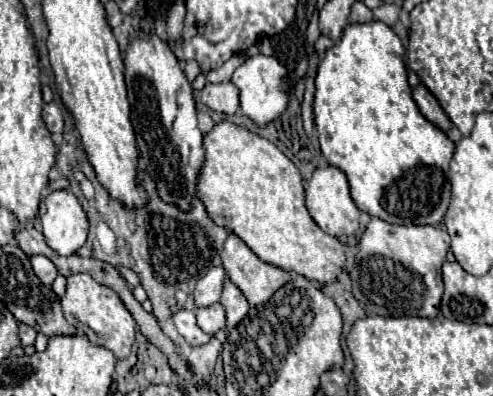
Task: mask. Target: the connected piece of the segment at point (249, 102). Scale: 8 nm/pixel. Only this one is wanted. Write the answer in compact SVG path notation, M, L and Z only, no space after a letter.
M256 54L256 56L246 58L246 62L240 68L236 68L232 82L240 90L242 112L260 126L266 126L268 122L278 118L288 106L288 98L290 98L290 92L292 92L292 86L290 86L290 80L288 80L288 70L284 66L280 66L280 62L274 56Z

